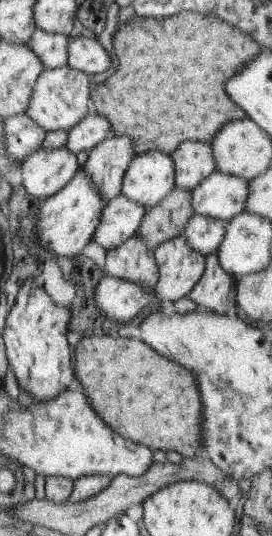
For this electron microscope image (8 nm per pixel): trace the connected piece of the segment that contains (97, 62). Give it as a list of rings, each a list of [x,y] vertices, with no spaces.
[[[83,37],[71,38],[69,45],[67,66],[90,76],[109,70],[112,65],[111,55],[97,39]]]

